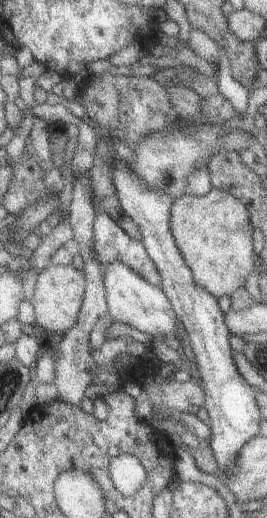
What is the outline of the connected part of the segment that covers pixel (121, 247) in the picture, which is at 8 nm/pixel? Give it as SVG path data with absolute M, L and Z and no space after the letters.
M100 211L93 222L92 248L100 266L118 260L138 272L154 286L160 283L156 265L150 260L141 240L134 240L106 212Z

